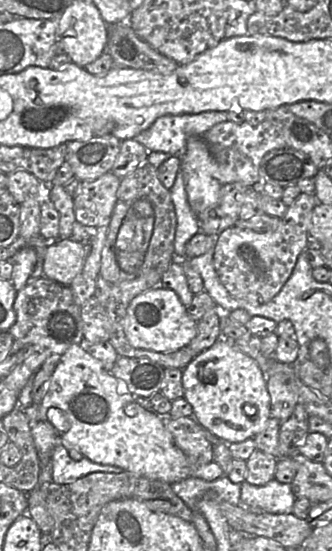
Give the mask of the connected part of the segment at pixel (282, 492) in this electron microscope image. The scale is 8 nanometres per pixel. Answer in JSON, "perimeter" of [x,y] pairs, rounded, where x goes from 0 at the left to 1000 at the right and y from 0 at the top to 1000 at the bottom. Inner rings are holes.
{"perimeter":[[[831,869],[792,882],[726,877],[723,917],[768,931],[873,933],[889,906],[877,880]]]}

